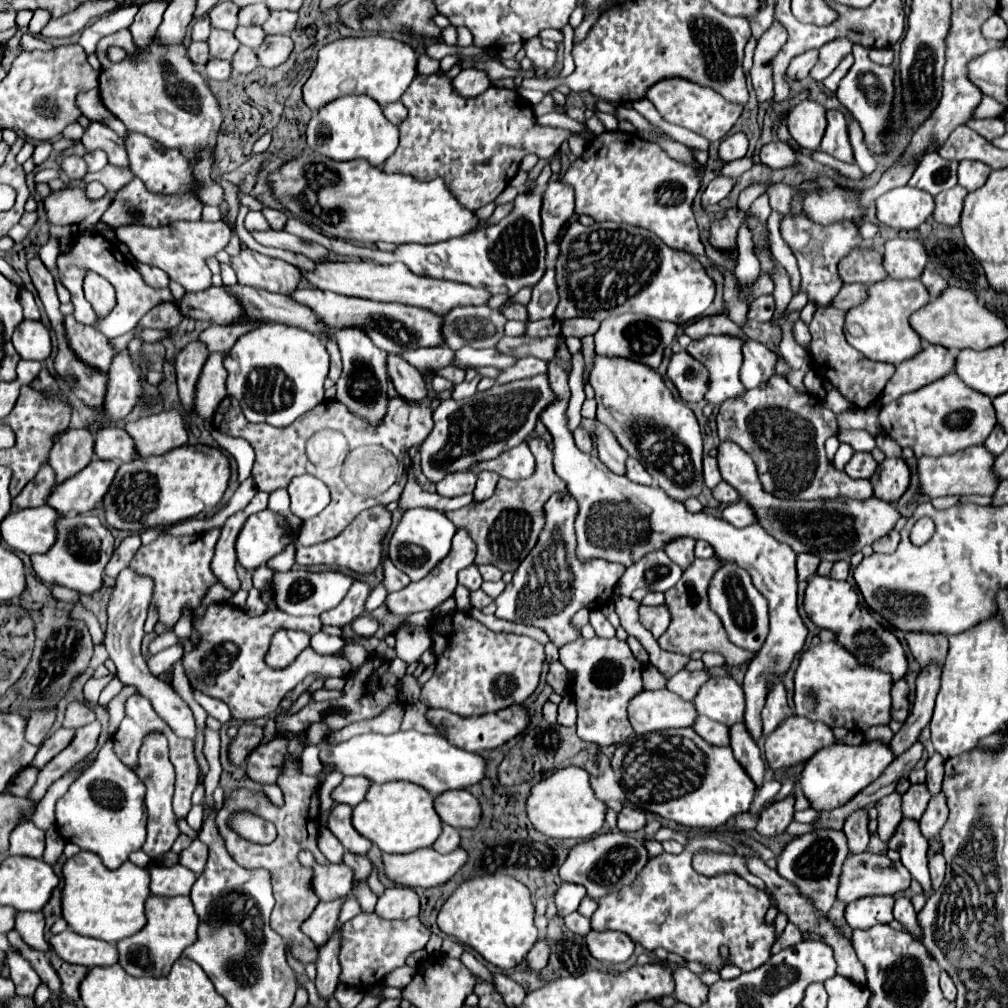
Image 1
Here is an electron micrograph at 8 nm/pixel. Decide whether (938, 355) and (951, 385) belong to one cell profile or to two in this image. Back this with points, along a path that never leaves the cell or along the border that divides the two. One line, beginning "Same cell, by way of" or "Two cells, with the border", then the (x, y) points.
Two cells, with the border (881, 406), (895, 402), (910, 392), (915, 392), (928, 384), (944, 379), (944, 376), (955, 371)

